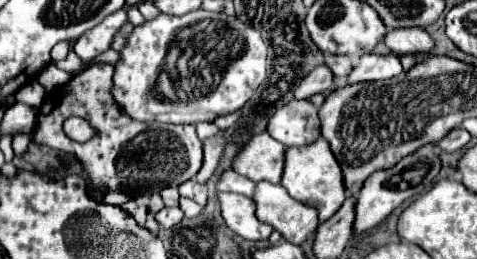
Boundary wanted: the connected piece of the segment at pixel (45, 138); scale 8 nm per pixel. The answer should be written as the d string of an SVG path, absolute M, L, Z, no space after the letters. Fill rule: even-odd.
M93 63L87 69L83 69L81 73L77 73L75 77L71 77L63 87L49 93L37 113L37 131L35 131L33 139L41 145L49 145L53 149L73 153L83 163L95 189L127 191L127 193L133 193L139 197L139 195L143 195L143 191L151 191L151 189L167 187L167 185L179 187L181 183L189 181L193 175L197 175L197 171L201 169L201 163L203 163L203 145L195 133L195 125L163 125L157 121L151 121L151 123L131 121L131 117L127 117L127 113L123 113L123 109L119 109L119 105L115 105L115 99L111 97L111 81L113 81L113 73L115 73L113 69L115 67L109 63ZM73 115L87 119L99 131L99 135L87 143L71 141L63 131L63 123L65 123L65 119L69 119Z

